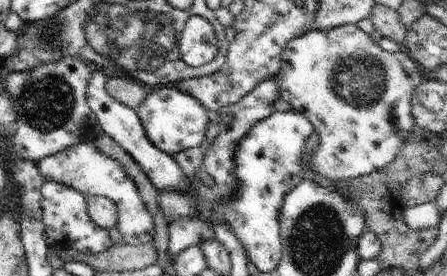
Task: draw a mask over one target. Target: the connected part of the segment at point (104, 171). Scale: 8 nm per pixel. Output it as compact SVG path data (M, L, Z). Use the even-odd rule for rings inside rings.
M92 138L43 158L37 162L37 167L45 180L55 180L55 183L73 188L85 197L105 196L111 199L118 209L117 229L122 234L125 244L135 245L152 241L156 232L154 221L139 195L137 186L117 160L97 151Z

